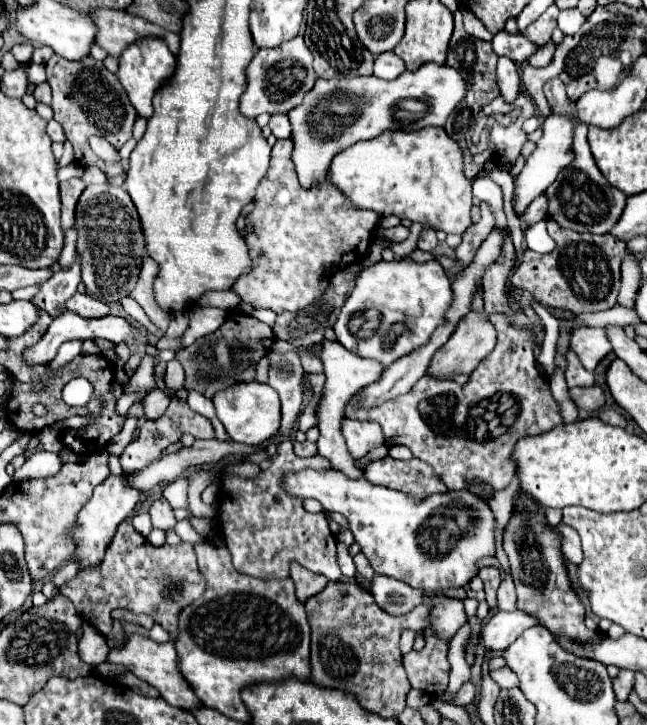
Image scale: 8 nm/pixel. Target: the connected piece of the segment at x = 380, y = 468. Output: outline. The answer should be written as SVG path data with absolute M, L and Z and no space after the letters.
M390 456L372 460L364 468L364 478L372 484L402 490L418 498L426 498L434 492L446 492L448 488L434 474L434 470L418 458L394 460Z

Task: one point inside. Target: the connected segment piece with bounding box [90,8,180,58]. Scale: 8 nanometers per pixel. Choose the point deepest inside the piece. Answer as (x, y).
(115, 29)

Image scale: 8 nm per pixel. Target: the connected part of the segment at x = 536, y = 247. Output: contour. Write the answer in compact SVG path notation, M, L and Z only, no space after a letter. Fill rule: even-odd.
M544 220L534 224L534 226L530 226L524 232L524 238L526 238L527 248L541 254L551 252L556 245L554 240L548 236L548 232L546 232L546 222Z

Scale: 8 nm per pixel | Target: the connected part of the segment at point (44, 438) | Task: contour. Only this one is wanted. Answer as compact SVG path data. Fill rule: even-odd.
M54 426L44 428L44 430L38 434L38 438L40 438L40 444L42 444L48 452L59 453L63 446L61 435L54 430Z

